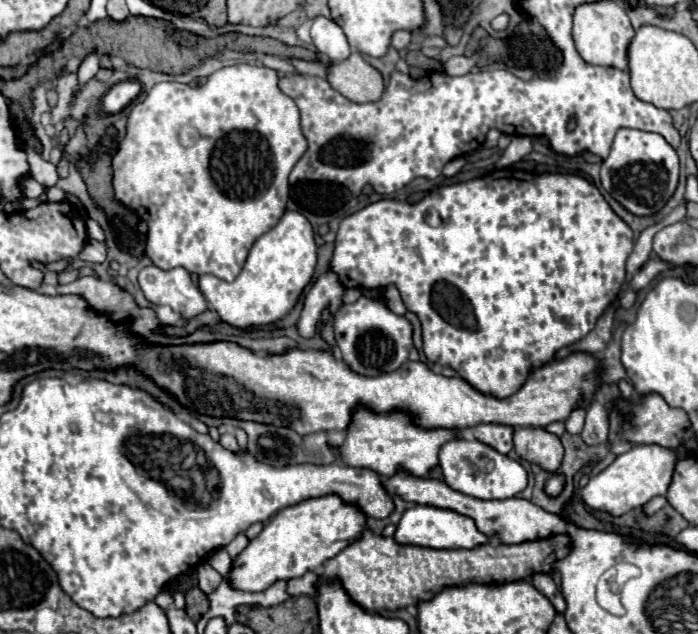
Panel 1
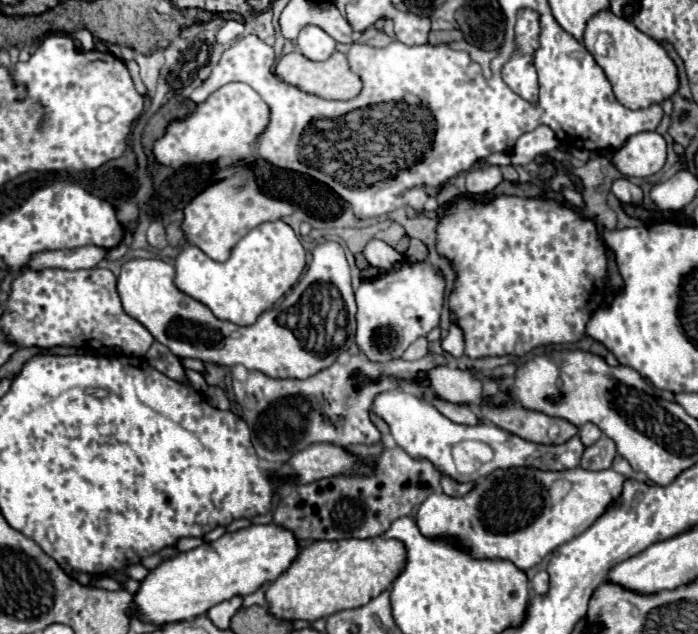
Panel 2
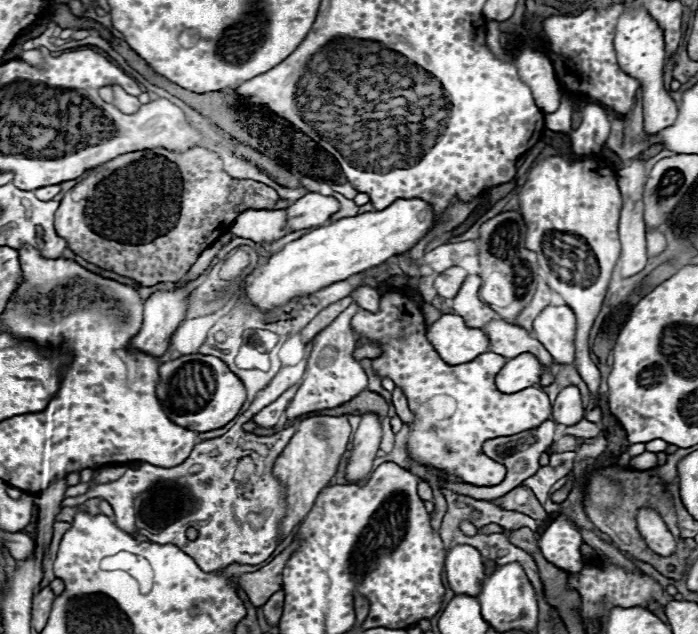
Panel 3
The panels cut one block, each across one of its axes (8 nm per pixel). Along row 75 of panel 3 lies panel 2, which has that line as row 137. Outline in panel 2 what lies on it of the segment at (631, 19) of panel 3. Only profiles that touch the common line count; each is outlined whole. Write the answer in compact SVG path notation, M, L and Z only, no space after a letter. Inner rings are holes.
M640 132L616 148L610 162L622 176L648 178L666 164L666 140L658 132Z

